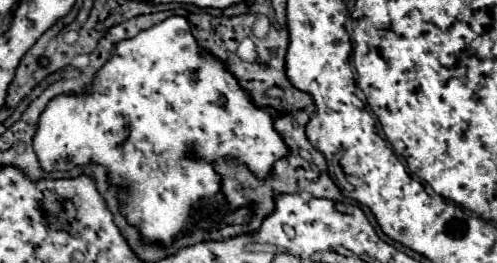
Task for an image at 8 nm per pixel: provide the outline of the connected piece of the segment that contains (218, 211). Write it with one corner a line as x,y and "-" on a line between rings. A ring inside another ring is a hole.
171,16
139,32
135,38
119,42
85,92
51,98
39,116
33,150
45,172
71,170
91,162
105,166
109,184
119,188
117,200
121,204
121,214
131,226
139,228
141,240
147,244
171,246
181,234
189,234
195,226
195,218
191,216
193,208
205,214
217,230
251,220
253,210
249,206
231,210
227,204
221,194
221,176
215,172
213,162
223,156
235,158
257,178
267,178
271,166
289,154
287,144
275,130
275,118
279,116
281,112
275,108
255,106
251,94
239,86
227,66
199,48
187,18

